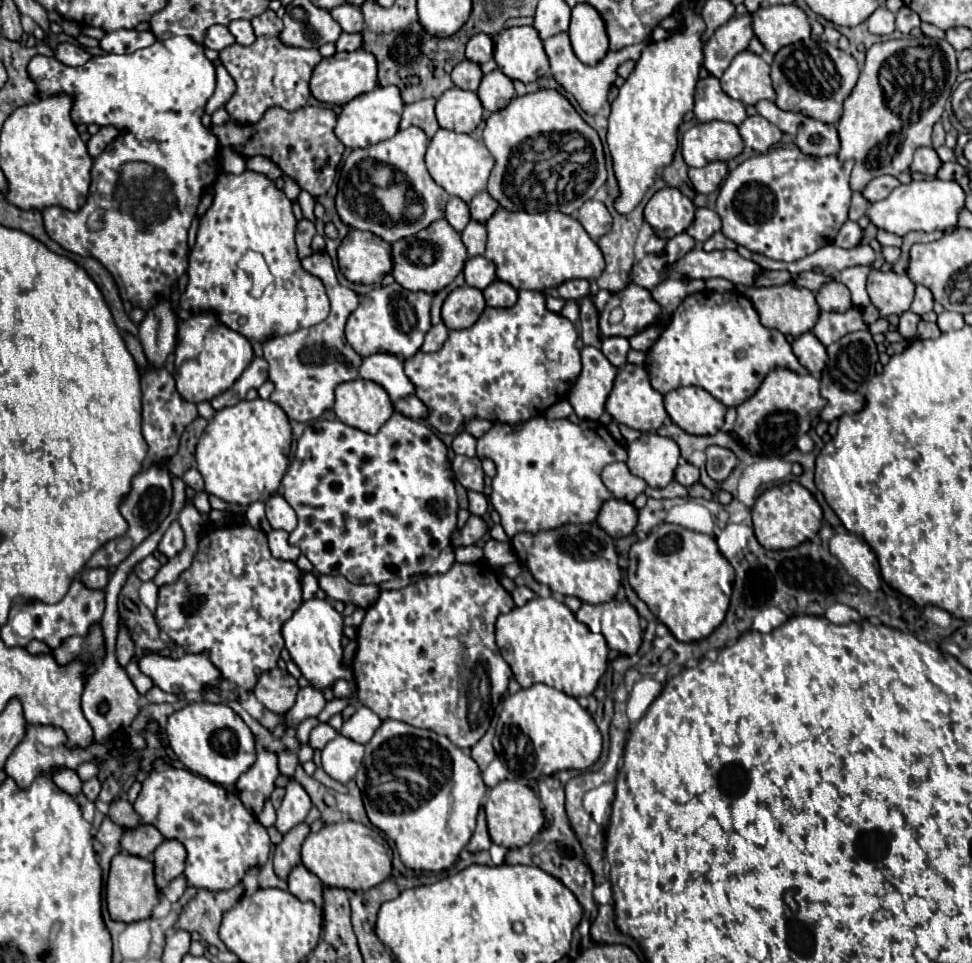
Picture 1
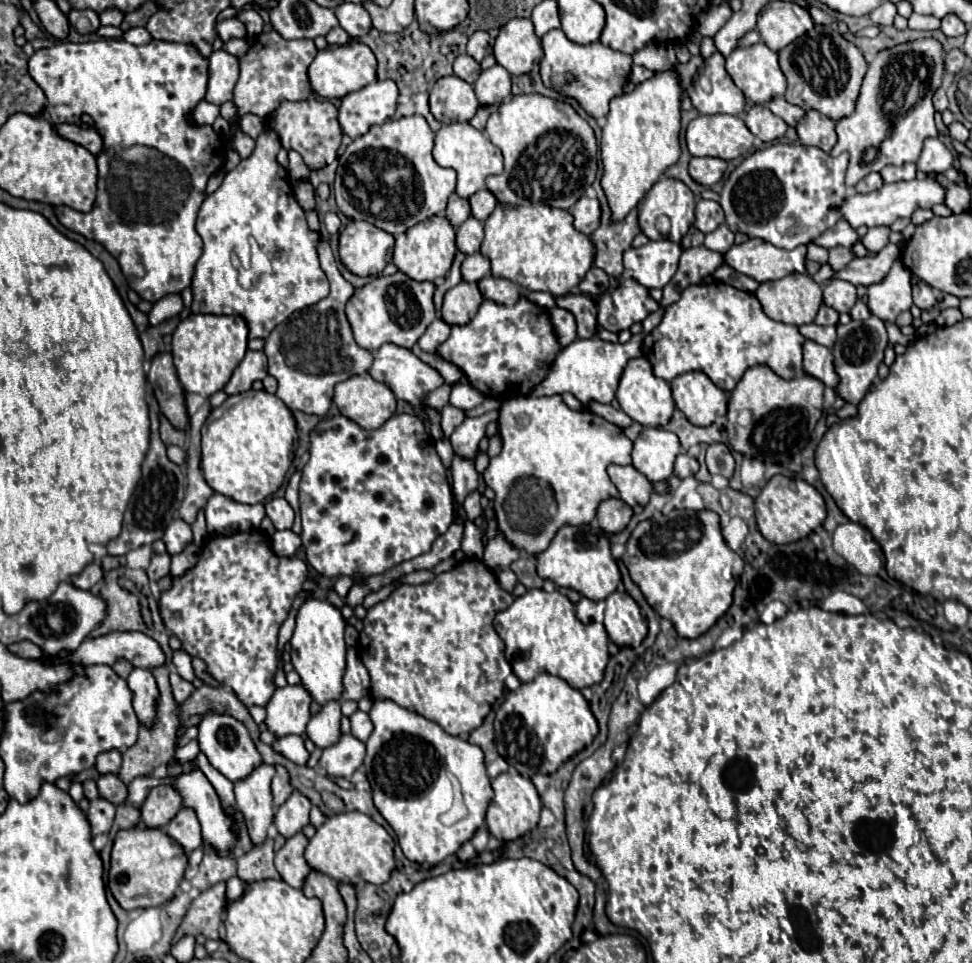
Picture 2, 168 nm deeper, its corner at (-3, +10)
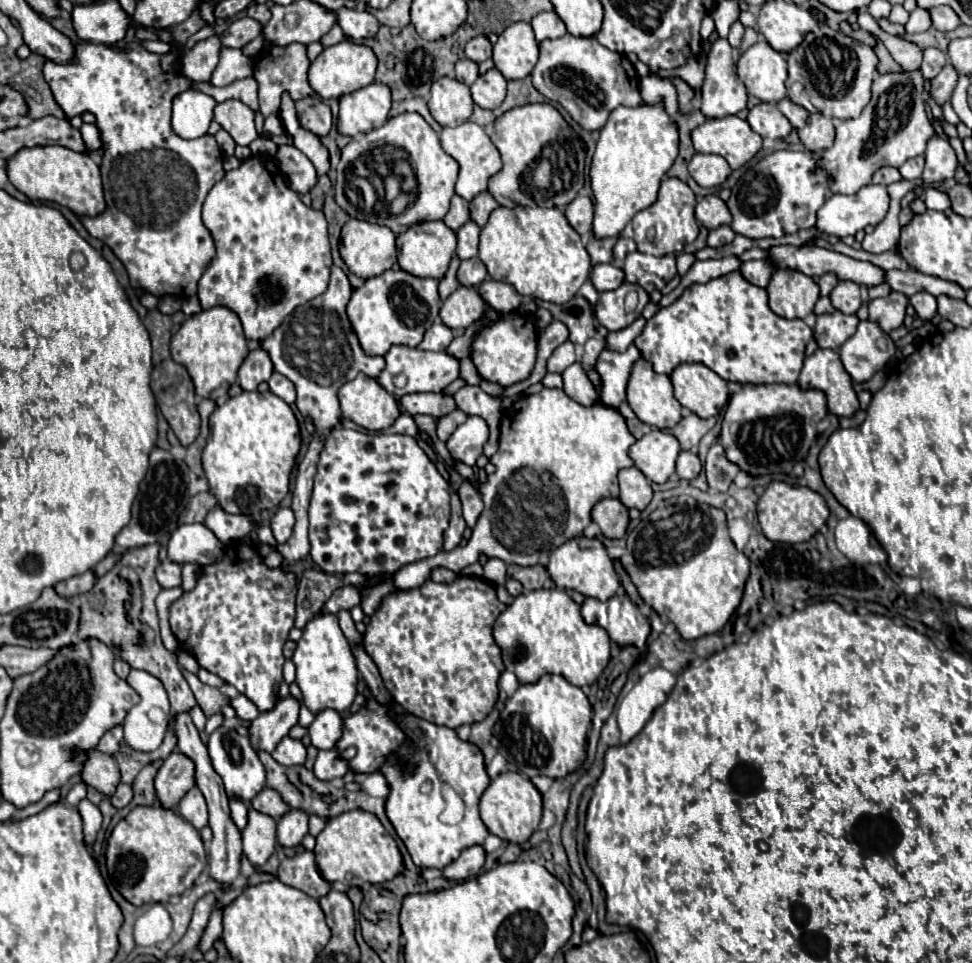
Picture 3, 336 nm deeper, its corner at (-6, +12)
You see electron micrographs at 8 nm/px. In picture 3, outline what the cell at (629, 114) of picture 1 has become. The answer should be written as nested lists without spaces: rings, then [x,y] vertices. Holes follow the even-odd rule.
[[[662,104],[626,108],[618,106],[600,130],[590,164],[590,186],[594,192],[594,238],[618,236],[636,212],[654,204],[662,176],[678,156],[678,128],[670,124]]]

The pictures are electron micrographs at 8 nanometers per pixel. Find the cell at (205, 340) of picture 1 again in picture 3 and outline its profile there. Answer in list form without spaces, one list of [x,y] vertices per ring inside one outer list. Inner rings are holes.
[[[214,306],[210,310],[202,310],[190,316],[180,326],[180,330],[172,336],[170,352],[174,362],[186,366],[194,382],[196,394],[202,398],[216,400],[220,396],[226,396],[228,388],[238,380],[238,368],[246,358],[248,348],[246,348],[246,338],[238,316],[230,312],[230,308]]]

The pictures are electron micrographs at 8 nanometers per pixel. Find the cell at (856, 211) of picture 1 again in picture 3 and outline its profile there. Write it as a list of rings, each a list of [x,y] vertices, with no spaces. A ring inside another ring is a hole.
[[[880,168],[872,178],[874,184],[884,184],[884,186],[898,182],[898,180],[902,180],[902,174],[898,172],[898,168]]]

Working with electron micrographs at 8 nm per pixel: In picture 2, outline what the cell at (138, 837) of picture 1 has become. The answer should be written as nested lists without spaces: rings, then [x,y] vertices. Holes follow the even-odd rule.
[[[157,786],[143,802],[139,822],[147,828],[165,828],[181,810],[181,796],[171,786]]]

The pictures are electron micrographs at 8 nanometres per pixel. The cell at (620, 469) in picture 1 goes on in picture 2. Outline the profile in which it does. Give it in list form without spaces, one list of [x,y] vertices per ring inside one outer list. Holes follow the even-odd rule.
[[[609,464],[607,472],[611,476],[611,482],[617,486],[623,502],[627,502],[629,506],[635,506],[635,504],[645,506],[649,502],[653,484],[639,470],[635,470],[631,464],[629,466]]]

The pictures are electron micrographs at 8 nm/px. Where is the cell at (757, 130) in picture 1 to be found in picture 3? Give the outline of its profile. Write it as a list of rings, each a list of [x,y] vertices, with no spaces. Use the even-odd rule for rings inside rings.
[[[766,102],[756,104],[748,112],[748,124],[762,138],[772,138],[772,140],[786,138],[790,134],[790,130],[792,130],[786,116],[774,104],[766,104]]]

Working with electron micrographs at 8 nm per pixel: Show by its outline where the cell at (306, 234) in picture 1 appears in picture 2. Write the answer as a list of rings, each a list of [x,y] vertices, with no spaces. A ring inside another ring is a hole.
[[[297,180],[295,198],[297,198],[299,206],[301,206],[305,212],[315,210],[315,190],[313,190],[313,186],[311,186],[307,180]]]

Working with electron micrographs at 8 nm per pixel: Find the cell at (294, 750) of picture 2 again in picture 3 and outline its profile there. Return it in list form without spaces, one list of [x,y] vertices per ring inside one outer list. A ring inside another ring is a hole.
[[[284,736],[280,740],[280,744],[276,746],[276,750],[272,752],[272,756],[282,766],[296,766],[296,764],[304,764],[304,760],[306,760],[306,748],[304,748],[304,744],[300,740]]]

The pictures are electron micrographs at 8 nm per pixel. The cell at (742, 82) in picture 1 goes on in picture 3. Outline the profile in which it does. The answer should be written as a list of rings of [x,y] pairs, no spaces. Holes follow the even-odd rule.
[[[766,40],[750,46],[736,62],[738,78],[746,84],[748,92],[762,102],[776,104],[786,98],[786,60],[784,54],[772,50]]]

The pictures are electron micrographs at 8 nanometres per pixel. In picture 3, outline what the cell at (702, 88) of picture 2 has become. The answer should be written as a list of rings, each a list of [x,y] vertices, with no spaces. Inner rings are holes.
[[[716,38],[708,54],[700,112],[706,118],[732,116],[746,108],[746,100],[746,86],[736,76],[732,46],[726,38]]]

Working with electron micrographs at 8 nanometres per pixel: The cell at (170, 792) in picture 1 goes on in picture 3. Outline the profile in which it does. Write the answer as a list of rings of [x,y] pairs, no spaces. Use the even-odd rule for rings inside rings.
[[[118,784],[116,792],[110,796],[110,804],[114,808],[124,808],[132,800],[132,788],[128,784]]]

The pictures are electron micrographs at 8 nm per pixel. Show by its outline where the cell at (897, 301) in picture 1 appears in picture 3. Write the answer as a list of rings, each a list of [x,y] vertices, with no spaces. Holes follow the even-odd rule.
[[[892,292],[888,298],[878,298],[868,304],[868,320],[878,324],[884,332],[892,332],[902,326],[906,316],[908,298],[900,292]]]

